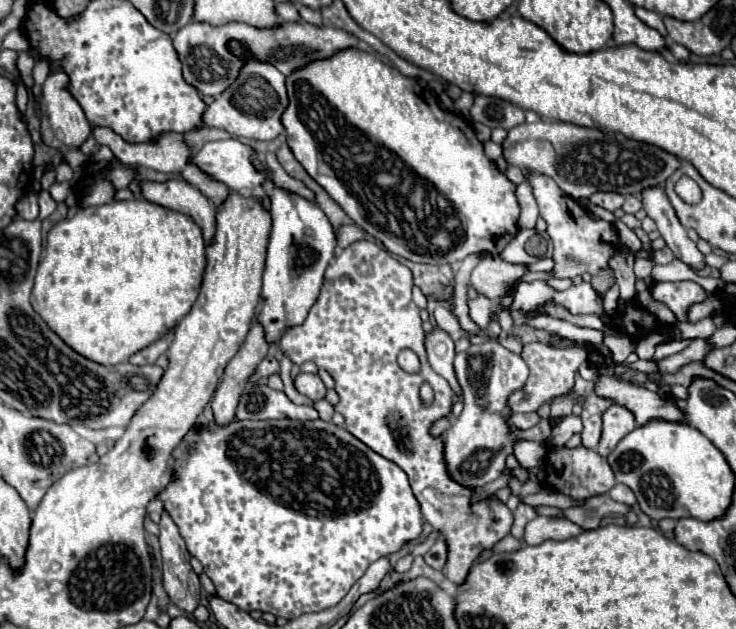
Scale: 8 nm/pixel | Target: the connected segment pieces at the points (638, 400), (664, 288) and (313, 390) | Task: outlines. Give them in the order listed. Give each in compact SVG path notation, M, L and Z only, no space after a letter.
M598 373L598 379L594 383L594 393L632 411L638 425L644 425L650 419L686 421L684 413L670 401L662 399L658 393L628 381L618 381L612 375Z
M680 281L680 283L654 283L650 287L650 293L656 301L662 301L668 305L678 321L686 321L686 311L692 303L704 301L708 293L694 281Z
M300 373L296 379L294 379L294 387L310 397L312 401L318 401L318 399L324 399L326 395L326 389L324 389L324 383L318 375L312 375L312 373Z

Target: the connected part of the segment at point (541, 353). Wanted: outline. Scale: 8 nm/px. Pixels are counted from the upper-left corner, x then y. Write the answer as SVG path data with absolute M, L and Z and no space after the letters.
M526 343L526 345L522 345L520 357L530 367L530 377L528 377L524 389L510 395L510 407L514 413L528 413L528 411L538 411L540 405L552 403L554 399L564 397L572 391L574 375L578 371L578 367L588 359L588 351L578 345L558 349L558 347L550 347L548 343Z

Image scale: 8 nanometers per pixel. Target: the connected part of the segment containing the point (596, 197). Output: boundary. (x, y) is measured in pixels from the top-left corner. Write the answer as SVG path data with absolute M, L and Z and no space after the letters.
M598 191L592 195L592 203L608 209L610 212L615 212L616 210L622 208L622 203L624 203L624 195L620 193L612 193L612 191Z

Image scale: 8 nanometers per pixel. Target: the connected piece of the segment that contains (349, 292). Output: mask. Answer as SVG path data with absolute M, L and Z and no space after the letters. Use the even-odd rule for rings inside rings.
M356 241L350 247L346 247L338 257L334 257L334 261L328 265L328 269L324 273L324 285L322 285L320 295L318 295L316 303L312 305L306 321L302 325L288 327L282 333L280 351L286 357L290 357L292 363L312 361L318 367L326 369L336 383L334 389L336 389L340 401L334 405L334 409L338 413L342 413L342 417L346 421L346 429L356 439L366 443L372 451L394 461L400 469L406 471L406 475L410 479L410 487L422 507L424 519L434 527L434 531L440 533L440 537L448 545L448 559L444 565L446 577L450 581L454 581L456 585L460 585L462 577L466 577L470 565L478 559L478 555L482 551L488 551L496 541L500 541L502 537L506 537L510 533L512 511L502 501L498 501L496 495L492 495L484 501L472 503L474 489L456 483L448 473L448 467L444 461L442 435L438 435L438 437L430 435L430 429L438 419L450 417L454 391L450 389L448 381L444 377L440 377L438 373L434 373L434 369L428 365L426 349L422 345L424 329L422 329L422 321L420 321L420 309L412 301L412 285L414 285L412 271L406 265L402 265L400 261L396 261L384 247L370 243L370 241ZM402 349L412 349L418 355L418 359L422 363L420 373L410 375L398 367L396 357ZM422 381L428 381L434 389L434 395L436 395L434 403L430 407L422 407L420 397L418 397L418 389L420 389Z

